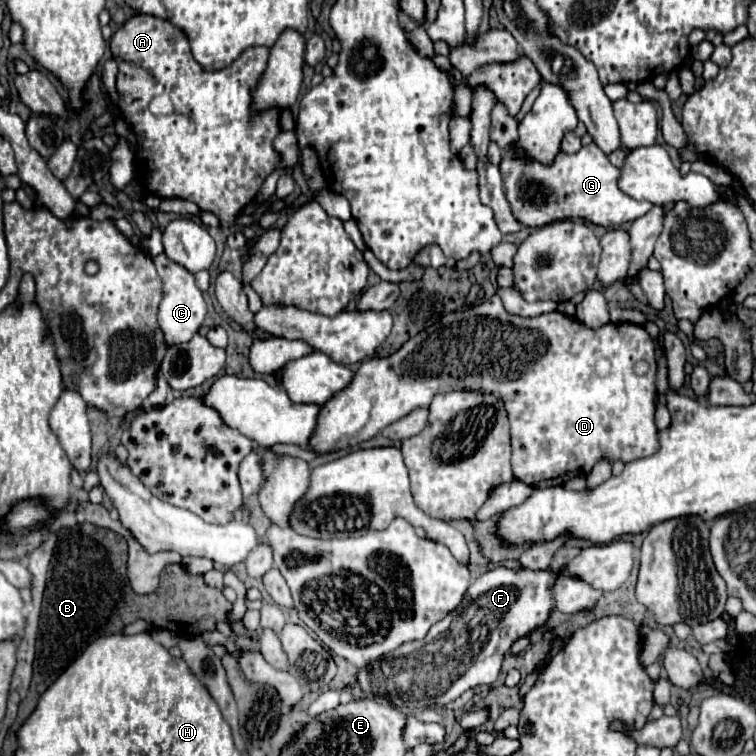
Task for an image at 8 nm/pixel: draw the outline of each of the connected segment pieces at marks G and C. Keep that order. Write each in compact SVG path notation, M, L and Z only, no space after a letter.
M512 146L500 164L506 198L520 224L538 228L556 220L582 218L604 228L618 228L649 211L648 201L637 201L618 188L620 170L608 162L608 156L596 146L582 146L576 154L560 152L552 166L528 160L524 152Z
M164 252L154 258L154 264L156 264L158 276L162 278L162 300L158 306L158 324L164 334L164 340L170 346L188 342L198 332L206 316L206 302L202 298L202 292L194 282L194 274L184 270L184 266L172 262Z

